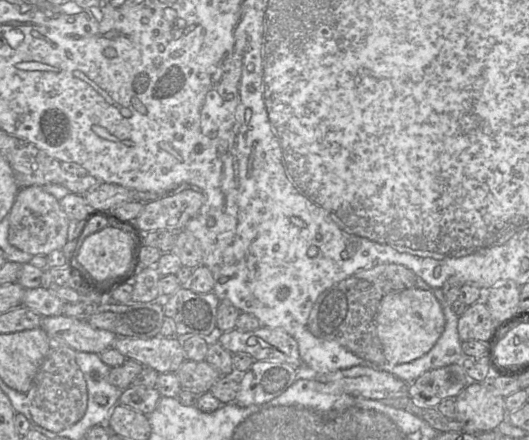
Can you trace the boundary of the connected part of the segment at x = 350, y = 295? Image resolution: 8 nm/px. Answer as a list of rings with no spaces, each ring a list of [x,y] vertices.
[[[381,264],[357,271],[321,293],[310,312],[307,328],[316,337],[336,341],[358,357],[375,364],[386,363],[376,328],[376,316],[383,297],[387,294],[416,287],[417,275],[401,264]]]

